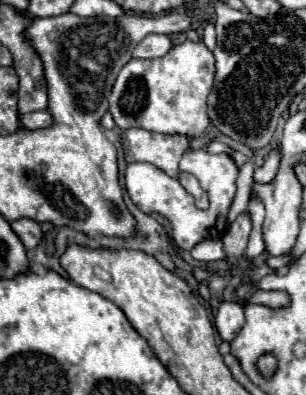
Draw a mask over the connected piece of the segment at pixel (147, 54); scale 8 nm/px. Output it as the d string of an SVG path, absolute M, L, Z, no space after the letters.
M149 34L137 44L133 56L135 58L161 58L169 52L169 48L171 48L171 38L167 34Z

